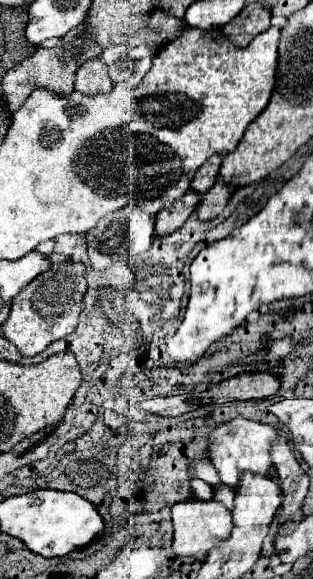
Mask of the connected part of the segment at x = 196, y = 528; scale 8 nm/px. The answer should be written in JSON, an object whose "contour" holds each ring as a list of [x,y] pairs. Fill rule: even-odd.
{"contour":[[[185,500],[171,506],[171,520],[173,520],[173,550],[183,556],[193,556],[197,560],[205,560],[209,548],[225,542],[231,532],[231,512],[215,502],[215,500]]]}

